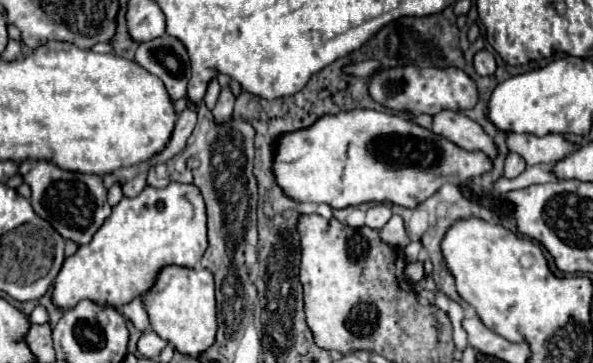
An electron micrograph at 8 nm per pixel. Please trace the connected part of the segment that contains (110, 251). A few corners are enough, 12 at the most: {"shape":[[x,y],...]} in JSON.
{"shape":[[195,185],[123,197],[53,279],[53,305],[119,309],[197,267]]}

